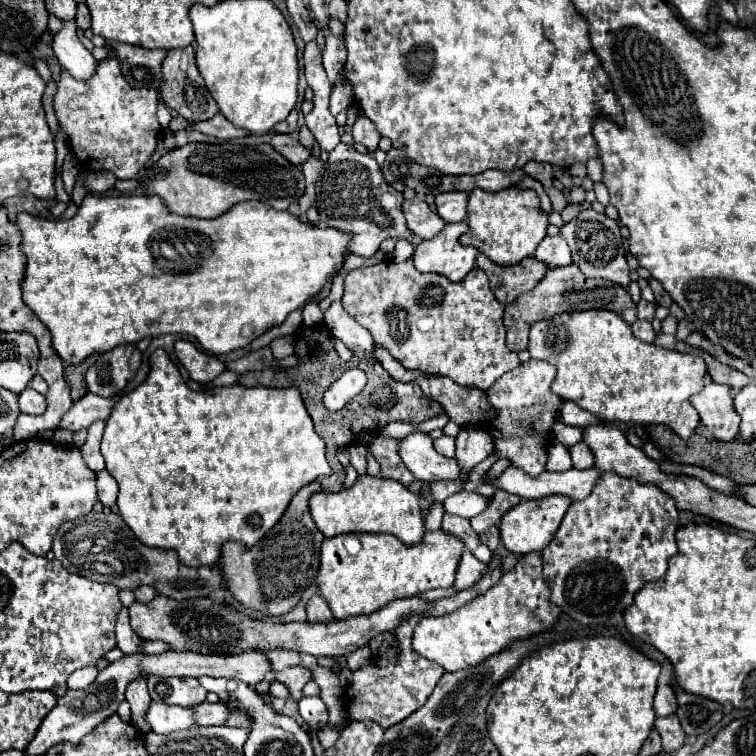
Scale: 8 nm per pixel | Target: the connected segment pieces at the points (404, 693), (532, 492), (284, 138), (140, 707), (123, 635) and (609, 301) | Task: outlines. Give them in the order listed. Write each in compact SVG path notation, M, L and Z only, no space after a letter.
M411 615L409 619L403 619L403 623L395 629L393 635L399 641L399 657L395 663L375 655L369 665L363 665L353 671L351 683L343 691L343 707L349 719L355 719L355 721L369 719L379 723L383 729L389 729L391 725L407 719L413 711L417 711L427 701L427 697L431 695L431 691L435 689L437 681L445 671L437 663L415 653L415 649L411 647L413 629L421 617L423 615Z
M511 465L495 479L491 479L489 475L483 475L483 483L495 485L523 499L543 499L555 493L571 499L585 499L591 493L591 487L595 485L595 479L599 475L601 471L595 471L595 469L585 469L585 471L569 469L563 473L543 471L541 475L531 477L525 471Z
M283 133L273 135L271 137L271 147L295 165L303 165L307 155L309 155L309 151L293 135L283 135Z
M131 681L129 687L127 687L127 701L131 705L131 725L141 731L141 733L147 733L151 727L149 723L145 721L145 713L147 713L147 707L151 703L151 697L147 693L147 681Z
M123 607L123 609L117 613L115 633L117 633L117 647L119 647L125 655L141 653L141 643L143 643L143 639L137 639L137 635L131 631L127 607Z
M567 265L567 267L557 267L549 269L545 277L539 281L539 285L515 299L515 303L505 307L503 323L507 329L507 347L515 353L527 349L527 337L529 337L529 327L535 321L549 319L557 313L569 313L569 311L585 311L585 309L609 309L619 313L629 325L637 319L635 317L635 303L631 301L631 295L627 289L607 281L607 279L589 279L585 277L577 265Z

